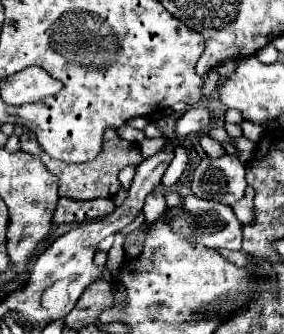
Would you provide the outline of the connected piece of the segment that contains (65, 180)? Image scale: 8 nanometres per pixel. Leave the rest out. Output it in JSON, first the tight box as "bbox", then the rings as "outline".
{"bbox":[20,128,140,200],"outline":[[[108,128],[104,132],[104,144],[102,144],[102,150],[100,154],[90,160],[90,162],[84,162],[84,164],[66,164],[62,160],[54,160],[50,158],[42,148],[40,144],[36,142],[36,136],[32,132],[24,132],[20,136],[20,148],[32,156],[38,156],[46,168],[58,176],[60,180],[60,188],[58,188],[58,194],[64,196],[64,198],[72,198],[72,200],[96,200],[96,198],[112,198],[118,190],[120,190],[120,182],[118,182],[118,172],[130,164],[140,164],[140,152],[138,148],[120,138],[118,132],[114,128]]]}

